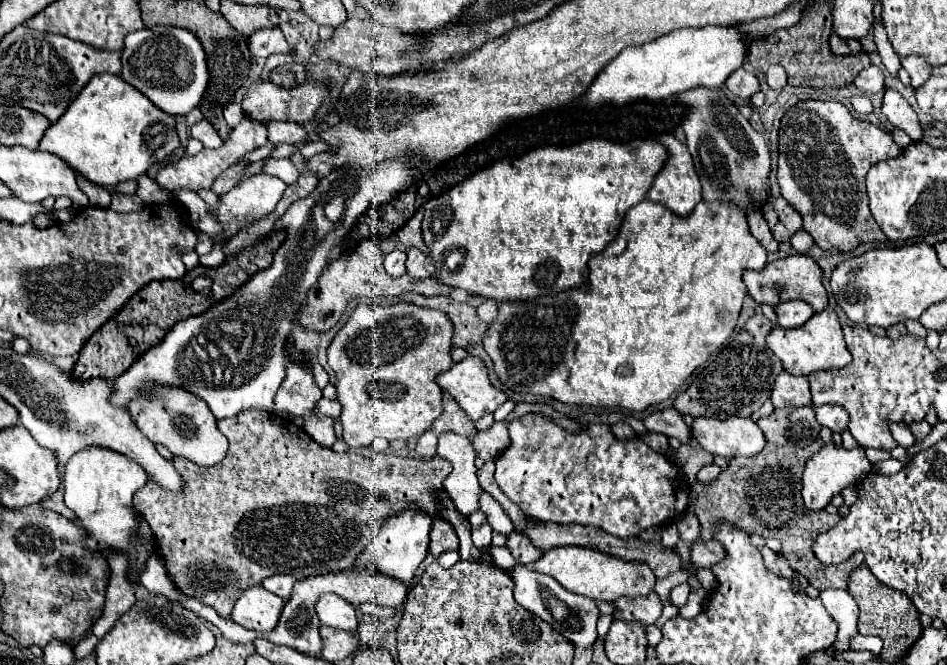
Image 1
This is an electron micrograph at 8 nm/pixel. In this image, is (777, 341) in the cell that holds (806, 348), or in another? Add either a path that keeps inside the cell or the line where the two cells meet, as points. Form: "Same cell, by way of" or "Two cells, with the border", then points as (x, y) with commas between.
Same cell, by way of (791, 347)

